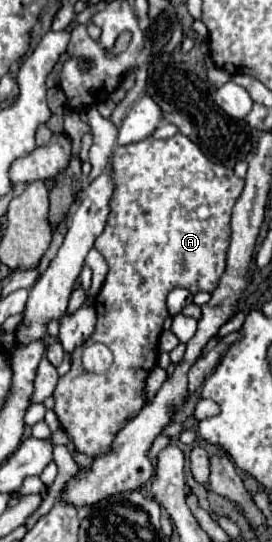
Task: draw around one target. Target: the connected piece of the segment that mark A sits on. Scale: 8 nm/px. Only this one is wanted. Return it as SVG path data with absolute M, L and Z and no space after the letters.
M175 134L173 138L167 138L167 140L157 140L153 136L145 138L143 142L135 142L135 144L127 144L127 146L117 146L115 152L113 152L113 180L115 180L115 198L111 200L111 214L109 214L109 222L107 222L107 228L105 232L95 240L95 250L99 250L99 254L107 260L107 266L109 266L109 272L107 272L107 278L105 278L105 284L101 288L101 292L97 294L97 302L95 302L95 310L97 310L97 326L95 326L95 332L91 334L89 342L101 342L101 344L107 344L113 352L113 364L111 368L101 374L101 376L93 376L89 374L87 370L83 370L81 366L81 358L77 358L77 350L73 352L73 366L71 370L59 378L59 384L53 392L55 396L55 414L59 416L59 422L63 426L63 430L69 434L69 438L75 442L75 446L79 448L79 452L85 452L93 458L97 456L103 456L111 450L111 444L117 436L117 432L131 420L135 418L135 414L145 406L147 402L147 396L145 396L145 386L147 386L147 376L149 372L155 368L157 364L157 356L159 356L159 334L163 330L163 322L167 318L167 294L173 290L173 288L187 288L191 294L197 294L199 290L207 290L211 292L215 286L217 286L217 280L219 280L219 274L223 274L223 266L225 266L225 254L227 254L227 242L229 242L229 218L231 218L231 208L235 204L235 198L239 198L241 190L243 190L243 180L235 176L233 170L225 168L225 166L219 166L219 164L213 164L185 134Z

